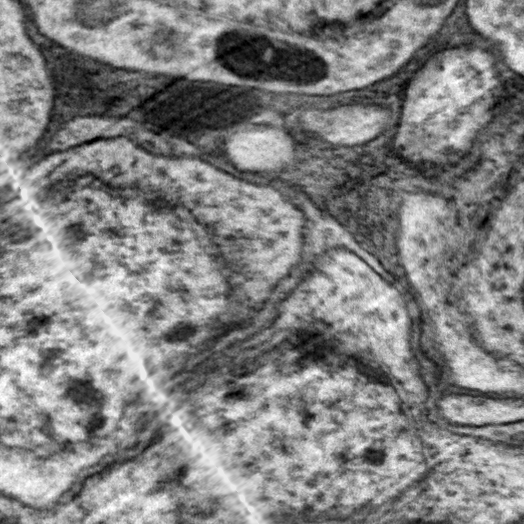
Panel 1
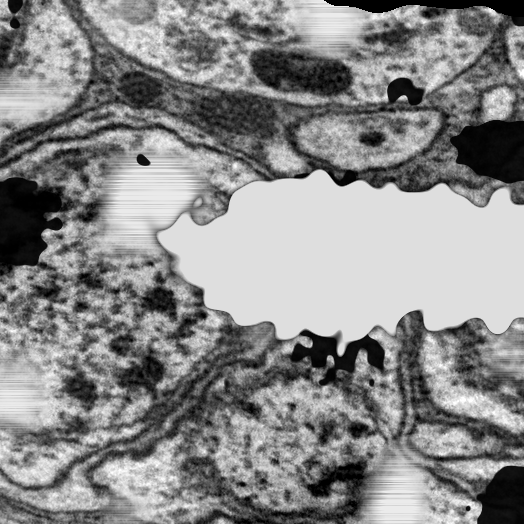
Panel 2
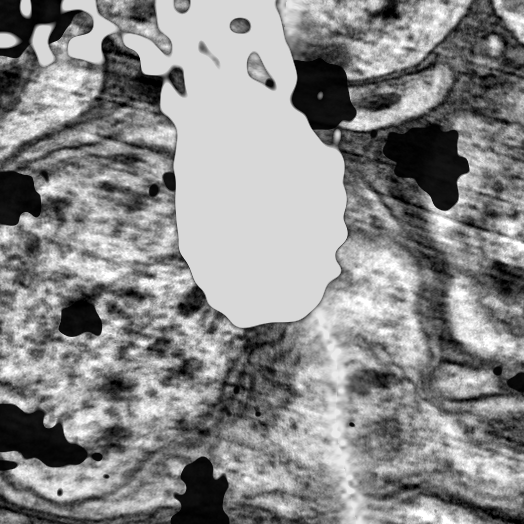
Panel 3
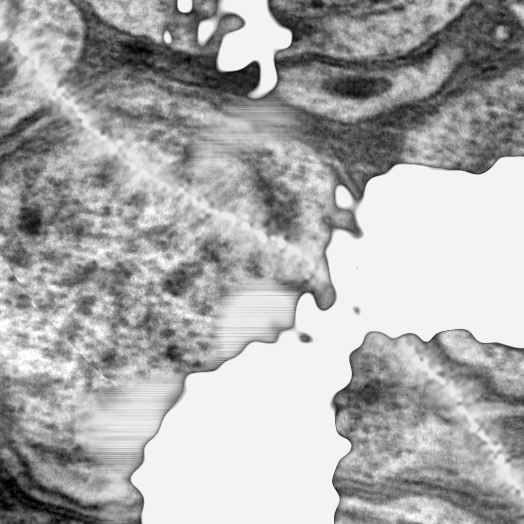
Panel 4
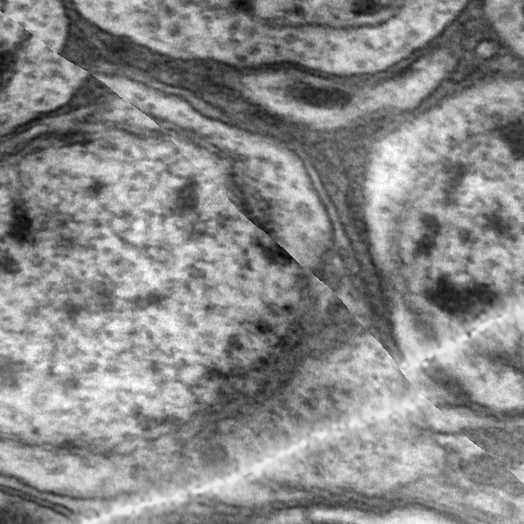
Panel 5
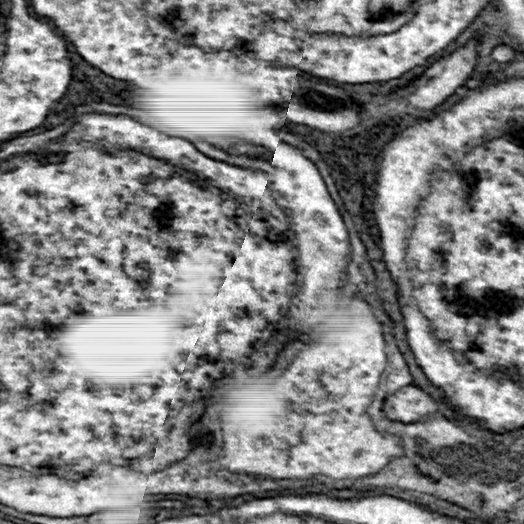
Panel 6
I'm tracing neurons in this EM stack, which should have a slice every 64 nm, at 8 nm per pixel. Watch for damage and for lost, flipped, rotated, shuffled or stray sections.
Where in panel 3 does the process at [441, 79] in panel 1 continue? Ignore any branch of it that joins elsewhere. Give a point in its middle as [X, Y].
[494, 44]

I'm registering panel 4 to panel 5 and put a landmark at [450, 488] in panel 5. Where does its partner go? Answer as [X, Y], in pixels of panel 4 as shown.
[455, 465]

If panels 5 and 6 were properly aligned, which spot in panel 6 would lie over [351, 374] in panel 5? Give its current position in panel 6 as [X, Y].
[339, 358]

